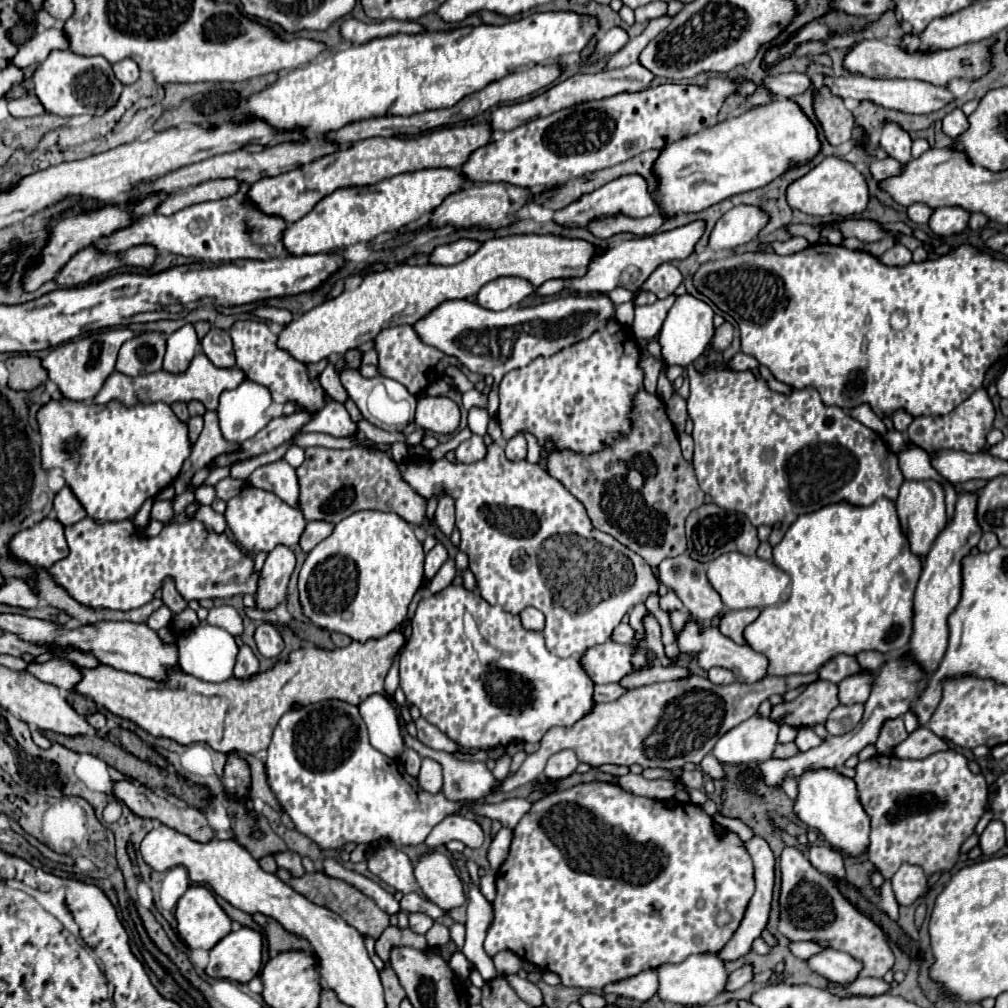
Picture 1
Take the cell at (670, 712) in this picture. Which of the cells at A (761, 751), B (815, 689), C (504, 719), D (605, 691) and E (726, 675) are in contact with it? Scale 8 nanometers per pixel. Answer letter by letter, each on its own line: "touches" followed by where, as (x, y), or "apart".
A: touches (728, 731)
B: touches (811, 683)
C: touches (568, 725)
D: touches (612, 700)
E: touches (719, 684)

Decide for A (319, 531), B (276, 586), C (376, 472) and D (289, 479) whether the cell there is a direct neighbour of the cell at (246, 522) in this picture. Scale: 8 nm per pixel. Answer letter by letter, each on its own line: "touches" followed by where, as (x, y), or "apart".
A: touches (302, 532)
B: touches (279, 545)
C: touches (302, 514)
D: touches (272, 493)

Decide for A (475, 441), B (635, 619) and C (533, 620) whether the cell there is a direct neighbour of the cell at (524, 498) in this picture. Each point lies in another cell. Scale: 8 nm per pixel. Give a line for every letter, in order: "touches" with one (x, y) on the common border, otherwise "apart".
A: touches (475, 461)
B: touches (634, 606)
C: touches (540, 611)

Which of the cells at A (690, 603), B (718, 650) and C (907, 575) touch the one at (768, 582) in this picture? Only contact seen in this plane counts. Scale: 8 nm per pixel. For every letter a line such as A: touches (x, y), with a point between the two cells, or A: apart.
A: touches (714, 588)
B: apart
C: touches (784, 588)

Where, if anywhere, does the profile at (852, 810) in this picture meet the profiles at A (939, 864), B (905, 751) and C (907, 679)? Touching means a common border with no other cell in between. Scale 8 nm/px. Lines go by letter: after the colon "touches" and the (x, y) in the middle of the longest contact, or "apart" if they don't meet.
A: touches (869, 833)
B: apart
C: touches (816, 769)

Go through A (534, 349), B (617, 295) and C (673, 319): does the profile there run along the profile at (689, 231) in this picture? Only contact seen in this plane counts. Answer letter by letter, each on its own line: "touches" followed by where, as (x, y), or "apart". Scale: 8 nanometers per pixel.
A: touches (591, 294)
B: touches (619, 287)
C: apart

